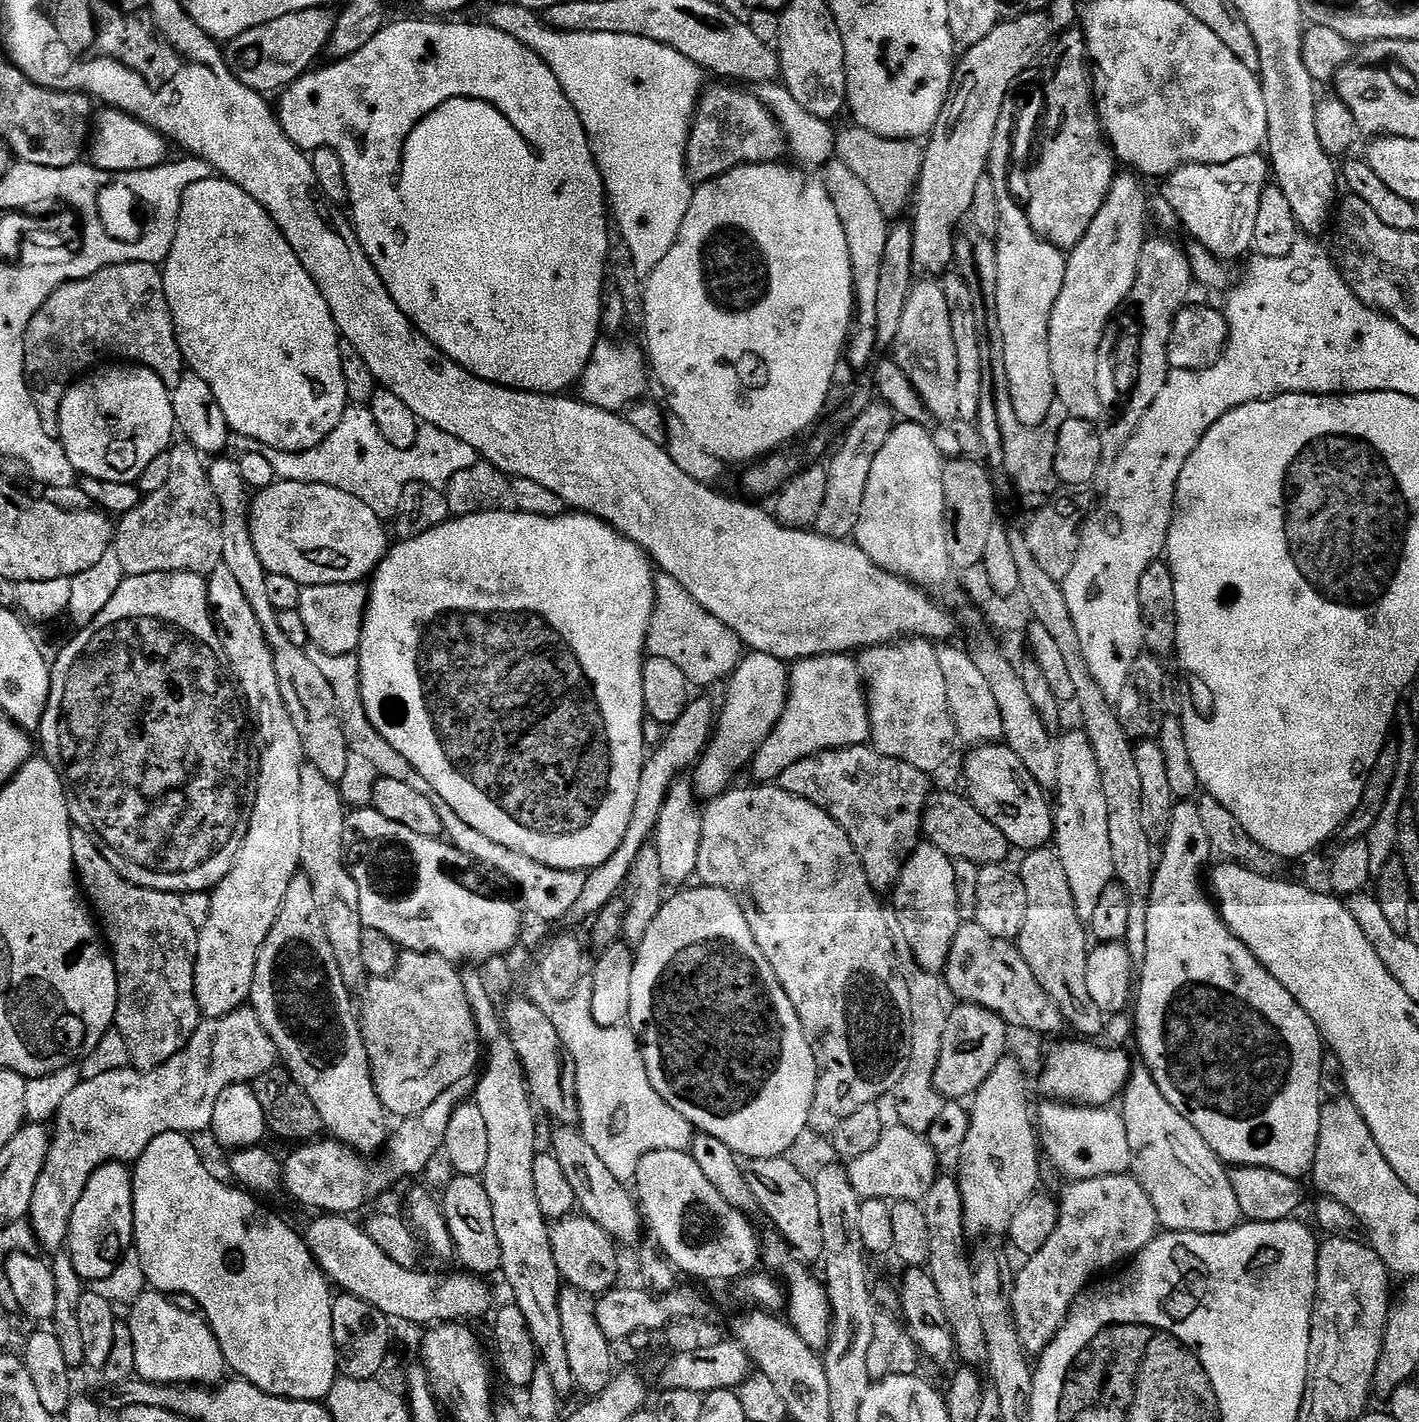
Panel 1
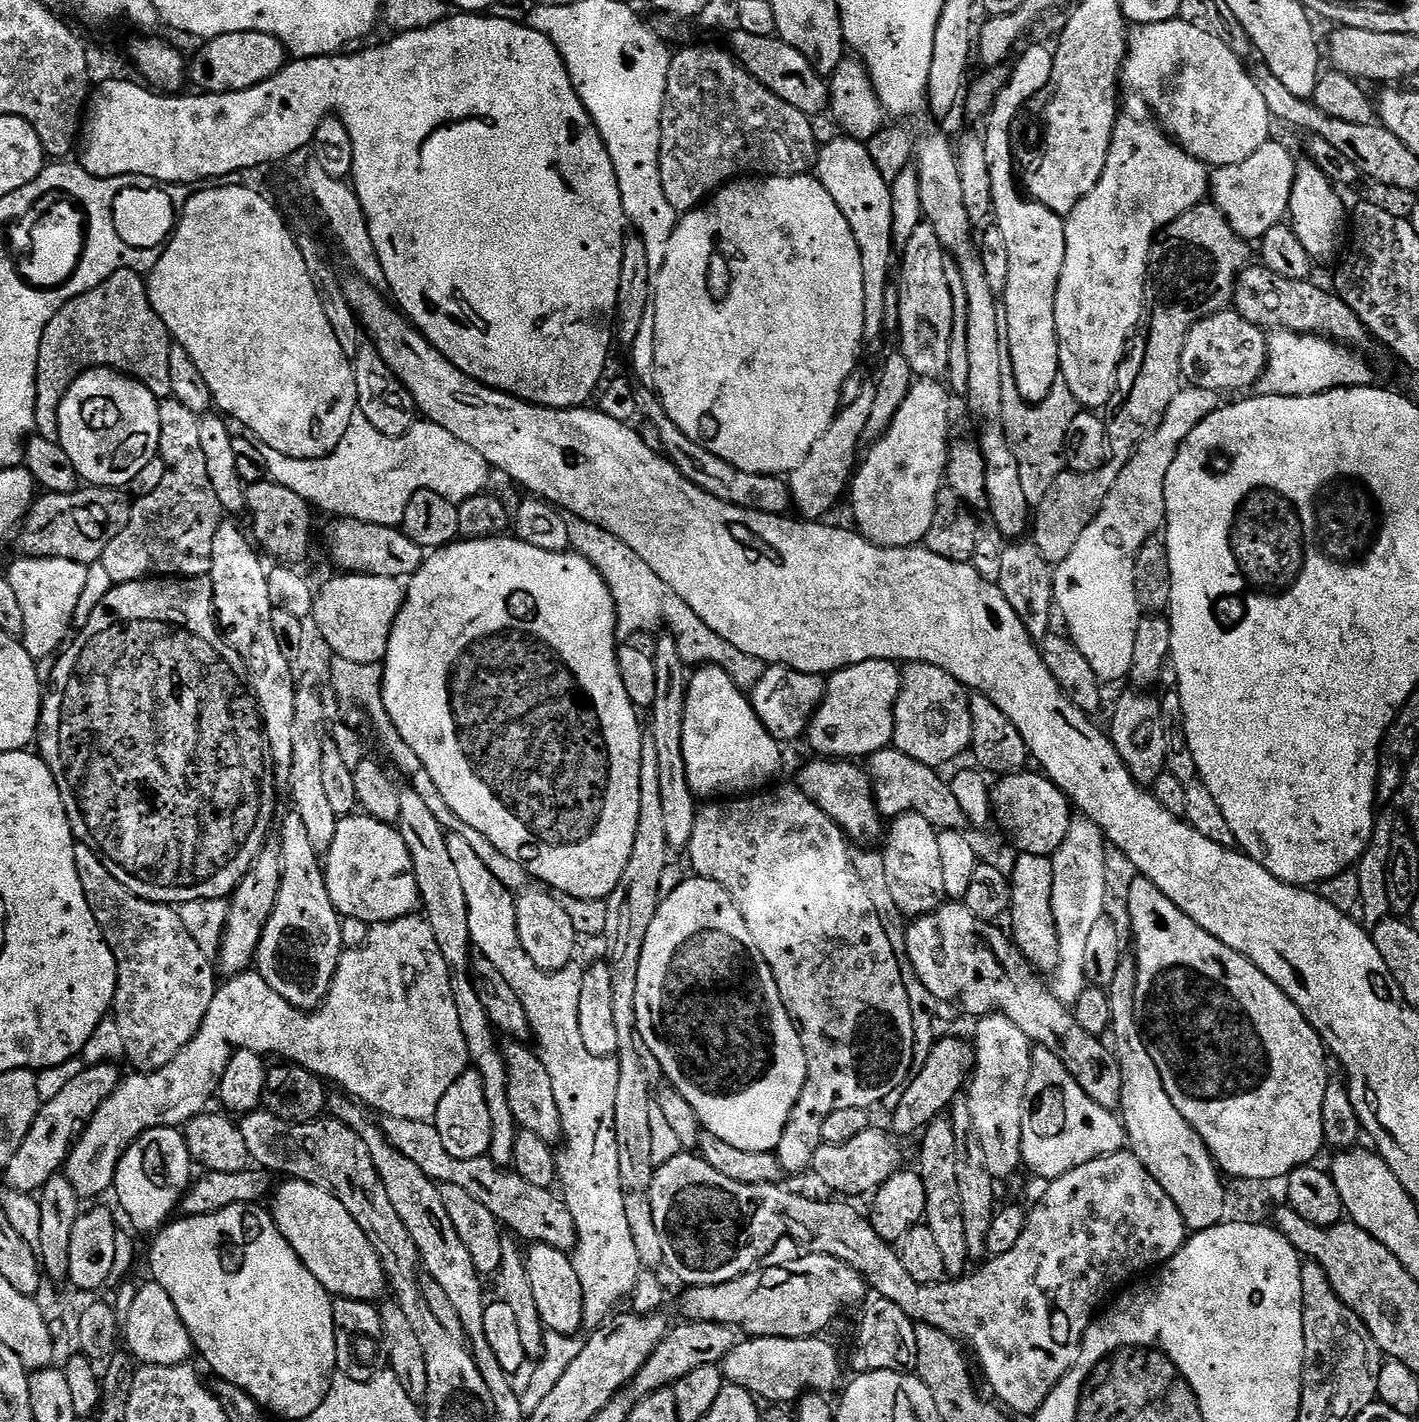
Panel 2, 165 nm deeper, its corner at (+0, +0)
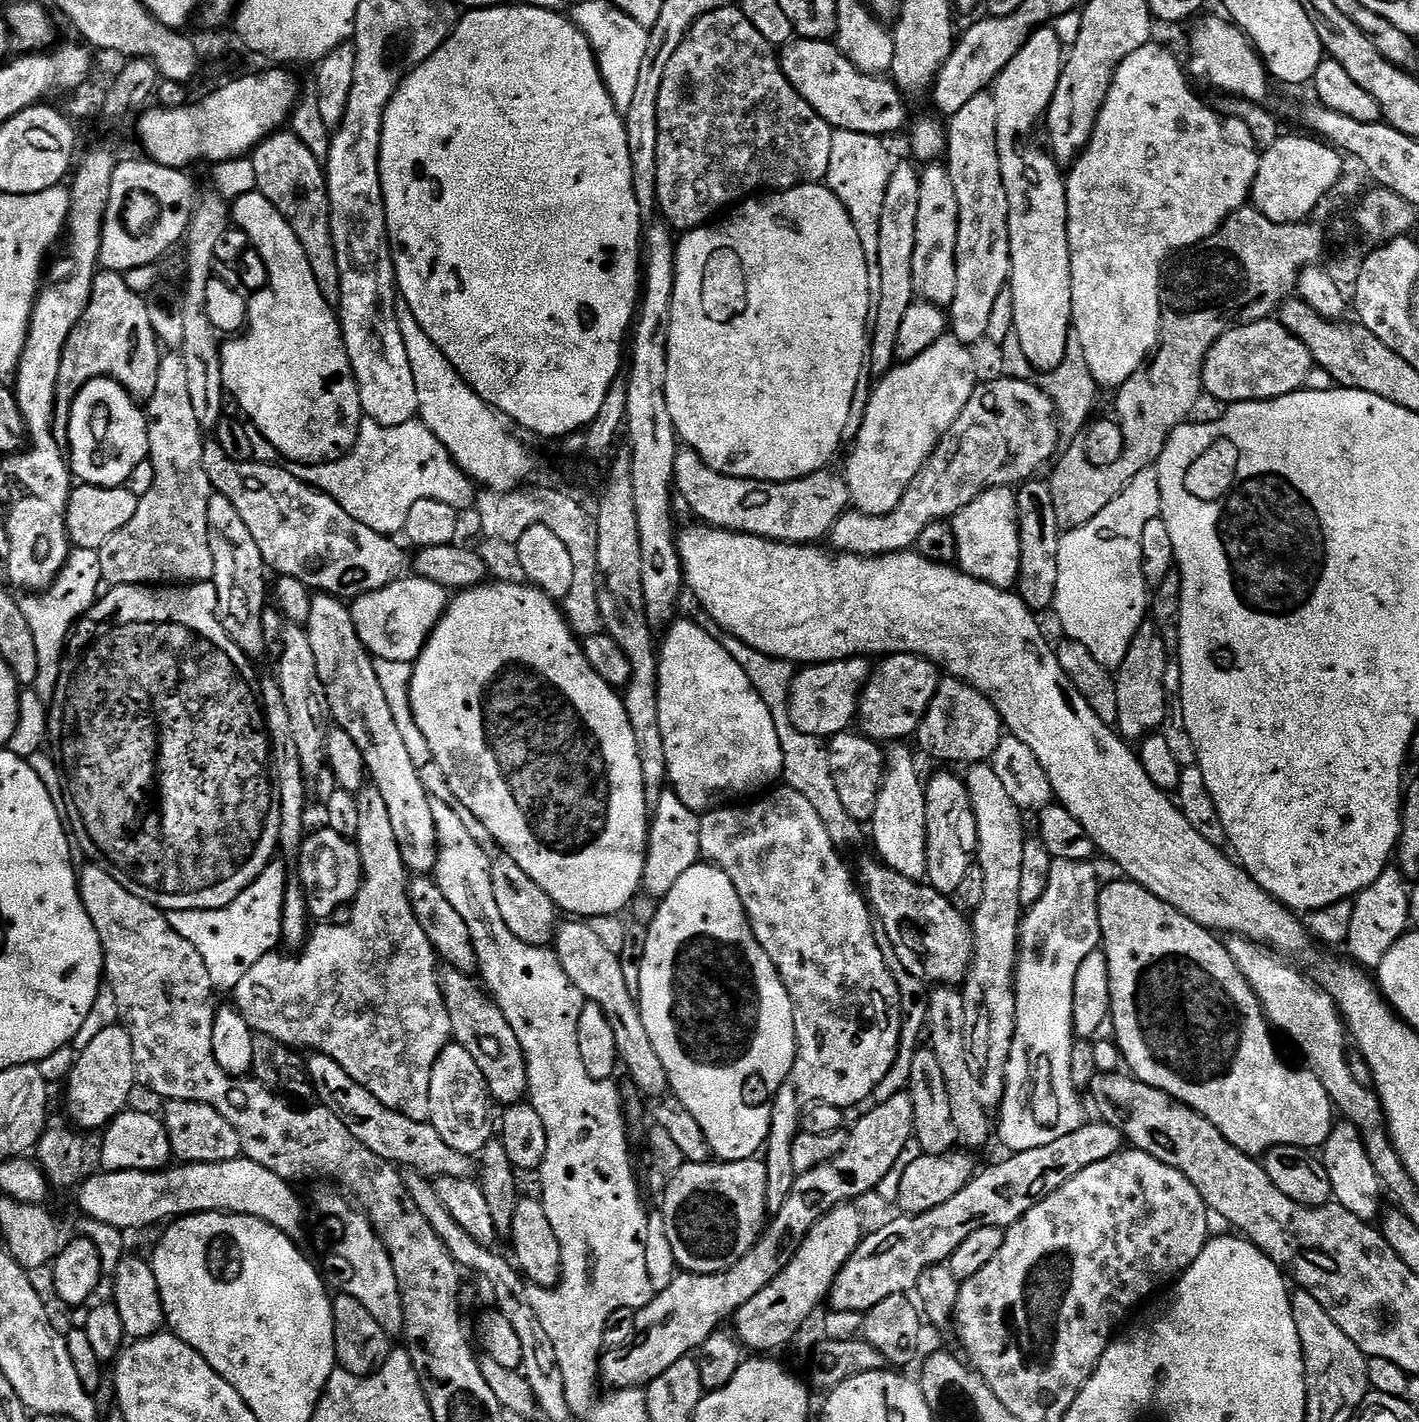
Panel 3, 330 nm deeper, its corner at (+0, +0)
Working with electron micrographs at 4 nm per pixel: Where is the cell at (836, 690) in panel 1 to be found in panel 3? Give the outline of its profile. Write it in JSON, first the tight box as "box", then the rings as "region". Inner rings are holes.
{"box":[858,652,941,742],"region":[[[898,652],[894,656],[883,657],[883,659],[873,667],[872,674],[869,676],[867,684],[864,685],[863,692],[860,694],[860,704],[858,707],[858,728],[860,724],[859,731],[863,733],[863,735],[867,736],[869,740],[875,740],[877,742],[885,742],[884,740],[888,740],[887,742],[904,742],[909,739],[907,736],[915,737],[920,731],[920,724],[924,721],[924,715],[930,706],[930,702],[936,696],[938,689],[940,689],[941,679],[941,669],[937,667],[937,665],[929,662],[924,656],[916,656],[912,652]]]}

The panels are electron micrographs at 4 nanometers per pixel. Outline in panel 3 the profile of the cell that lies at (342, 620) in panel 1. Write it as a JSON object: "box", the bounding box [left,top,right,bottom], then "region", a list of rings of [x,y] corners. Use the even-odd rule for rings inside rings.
{"box":[351,574,449,664],"region":[[[408,574],[393,584],[382,586],[382,590],[357,596],[351,601],[354,630],[358,630],[362,646],[375,659],[412,664],[420,657],[425,642],[447,612],[449,599],[449,589],[438,586],[438,582]]]}

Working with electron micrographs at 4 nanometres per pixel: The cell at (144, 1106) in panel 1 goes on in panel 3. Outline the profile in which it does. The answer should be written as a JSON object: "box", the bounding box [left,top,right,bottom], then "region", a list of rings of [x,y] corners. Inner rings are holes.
{"box":[234,786,453,1122],"region":[[[366,786],[362,791],[356,793],[356,801],[358,802],[358,834],[354,837],[354,843],[360,852],[362,879],[356,899],[351,903],[353,908],[351,923],[347,923],[346,926],[336,926],[329,922],[317,923],[311,929],[306,947],[299,955],[279,956],[280,952],[275,950],[258,959],[258,962],[246,971],[234,989],[234,996],[236,996],[234,1007],[240,1011],[242,1018],[246,1018],[253,1033],[278,1038],[278,1042],[288,1045],[293,1050],[312,1048],[308,1050],[334,1058],[334,1062],[338,1062],[338,1066],[342,1066],[342,1070],[346,1070],[346,1074],[350,1074],[350,1078],[354,1078],[354,1082],[358,1082],[358,1086],[366,1086],[366,1090],[370,1090],[370,1094],[374,1094],[374,1098],[378,1098],[378,1102],[382,1102],[382,1106],[390,1106],[390,1110],[394,1110],[406,1118],[414,1118],[414,1122],[429,1122],[430,1074],[434,1070],[434,1062],[438,1062],[442,1050],[453,1039],[450,1014],[446,1010],[446,1002],[440,989],[440,972],[438,967],[436,968],[438,957],[436,951],[432,949],[430,938],[426,938],[422,926],[418,926],[418,918],[410,906],[408,897],[410,871],[404,864],[402,850],[398,850],[398,838],[394,838],[394,826],[390,823],[390,813],[381,791],[374,786]]]}

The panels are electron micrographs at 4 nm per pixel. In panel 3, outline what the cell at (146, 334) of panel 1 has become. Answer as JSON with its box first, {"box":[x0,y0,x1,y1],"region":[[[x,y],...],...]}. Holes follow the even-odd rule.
{"box":[52,271,162,446],"region":[[[97,271],[86,314],[82,314],[74,330],[70,330],[70,338],[66,338],[66,346],[62,350],[62,364],[58,366],[56,405],[52,419],[57,442],[62,446],[67,445],[68,423],[74,398],[82,386],[92,380],[114,379],[137,402],[147,402],[154,398],[161,355],[162,345],[156,339],[154,326],[150,326],[147,299],[137,289],[130,287],[121,273]]]}

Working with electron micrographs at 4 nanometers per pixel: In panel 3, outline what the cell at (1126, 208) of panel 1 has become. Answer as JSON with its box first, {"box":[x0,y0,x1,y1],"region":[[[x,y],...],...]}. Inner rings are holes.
{"box":[1066,42,1261,390],"region":[[[1149,42],[1146,46],[1134,50],[1134,54],[1127,56],[1118,66],[1118,70],[1113,72],[1112,85],[1109,86],[1108,92],[1104,95],[1104,103],[1101,104],[1100,111],[1096,114],[1092,131],[1080,155],[1076,157],[1074,163],[1071,165],[1070,171],[1072,171],[1072,173],[1067,173],[1066,176],[1068,186],[1068,245],[1070,246],[1070,274],[1072,275],[1072,332],[1074,333],[1076,341],[1082,346],[1082,354],[1086,356],[1086,366],[1090,368],[1090,374],[1095,378],[1097,385],[1099,385],[1101,389],[1112,388],[1111,390],[1119,390],[1137,370],[1144,367],[1146,361],[1151,357],[1152,353],[1155,352],[1156,345],[1160,342],[1160,285],[1162,283],[1162,273],[1170,257],[1183,249],[1192,247],[1193,244],[1210,238],[1211,235],[1214,235],[1217,230],[1223,227],[1224,220],[1227,219],[1228,216],[1234,214],[1235,211],[1238,211],[1238,209],[1243,208],[1244,205],[1249,203],[1254,178],[1256,177],[1258,166],[1260,165],[1261,153],[1257,151],[1257,142],[1250,134],[1248,127],[1246,127],[1241,120],[1235,118],[1223,120],[1222,117],[1211,112],[1210,109],[1204,108],[1203,102],[1192,93],[1192,88],[1188,85],[1187,78],[1184,77],[1184,68],[1176,61],[1175,54],[1172,53],[1170,49],[1163,48],[1162,45],[1156,43],[1157,42]]]}

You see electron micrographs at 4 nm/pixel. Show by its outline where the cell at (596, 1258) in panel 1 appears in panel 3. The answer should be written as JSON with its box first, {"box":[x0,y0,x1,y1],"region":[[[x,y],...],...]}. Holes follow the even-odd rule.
{"box":[306,1054,474,1178],"region":[[[312,1054],[307,1057],[306,1071],[309,1080],[312,1081],[312,1091],[315,1099],[323,1107],[328,1108],[338,1118],[362,1146],[374,1150],[378,1158],[389,1160],[390,1163],[399,1166],[401,1169],[413,1168],[416,1172],[429,1178],[437,1176],[450,1176],[452,1178],[469,1178],[474,1172],[473,1157],[454,1150],[454,1146],[446,1146],[442,1142],[442,1134],[434,1130],[431,1122],[414,1122],[414,1118],[406,1118],[390,1106],[382,1106],[366,1086],[358,1086],[334,1058]]]}

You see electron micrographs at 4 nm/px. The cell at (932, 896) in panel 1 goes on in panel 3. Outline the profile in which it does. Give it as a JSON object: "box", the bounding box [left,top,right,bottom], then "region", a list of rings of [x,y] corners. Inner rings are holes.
{"box":[870,742,928,881],"region":[[[896,742],[887,749],[884,781],[880,784],[870,827],[872,840],[876,843],[875,855],[898,874],[911,880],[923,881],[928,875],[925,785],[922,780],[920,784],[920,776],[916,773],[916,764],[912,761],[912,752],[908,746],[907,743]]]}

